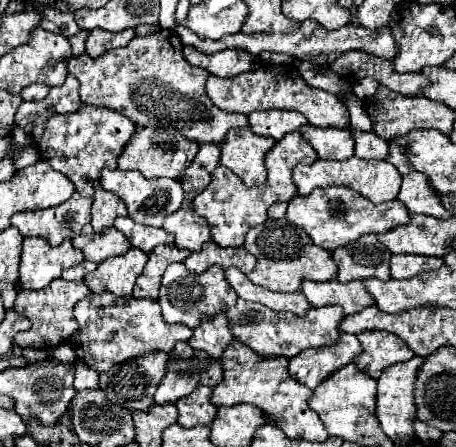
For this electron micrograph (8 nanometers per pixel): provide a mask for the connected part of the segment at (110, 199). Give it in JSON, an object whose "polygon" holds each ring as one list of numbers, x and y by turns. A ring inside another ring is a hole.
{"polygon":[[94,182,96,188,96,196,94,196,94,204,92,204,92,228,96,234,102,234,106,228,110,228,114,224,114,220,118,216,128,216,124,202,116,196,112,196,112,192,104,190,98,182]]}

